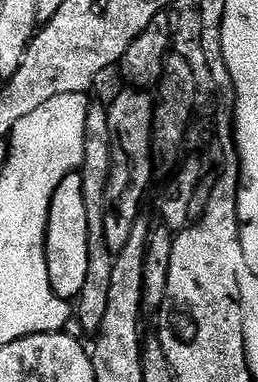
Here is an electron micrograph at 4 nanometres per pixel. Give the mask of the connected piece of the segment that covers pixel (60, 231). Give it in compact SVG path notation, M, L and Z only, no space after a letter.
M71 173L55 189L49 206L49 225L45 229L45 261L47 277L54 296L61 301L73 301L87 281L89 237L91 224L86 217L85 195L80 174Z

